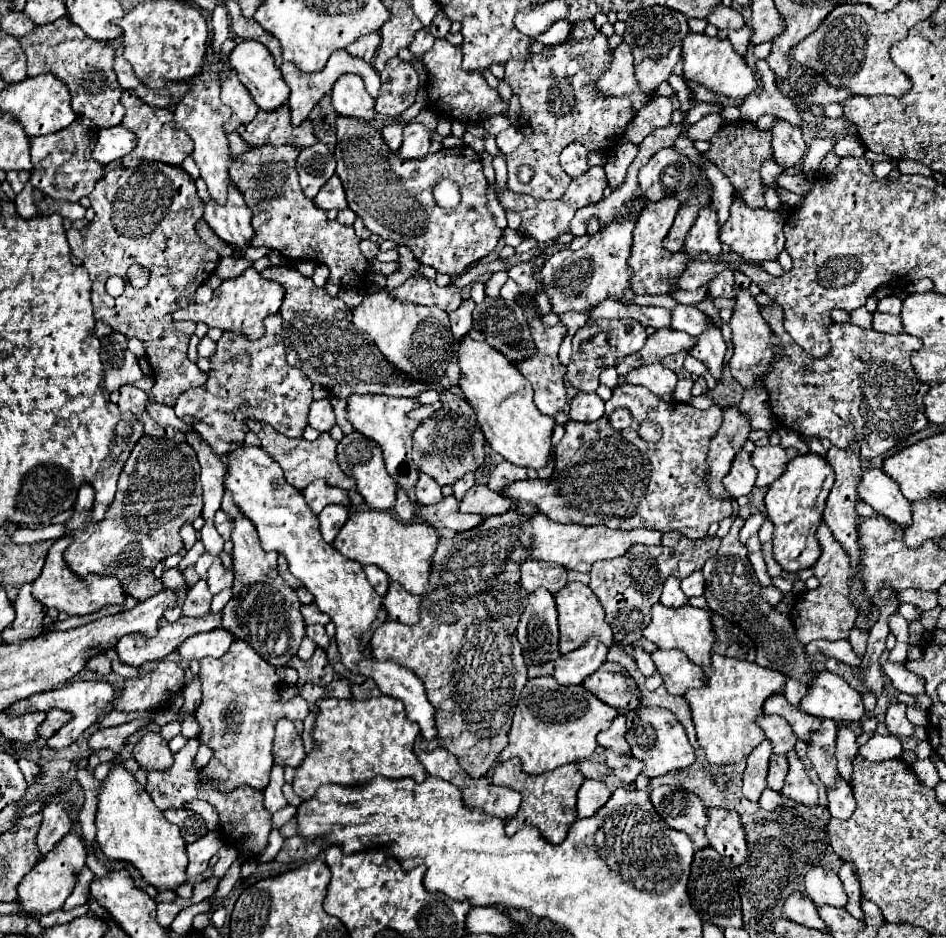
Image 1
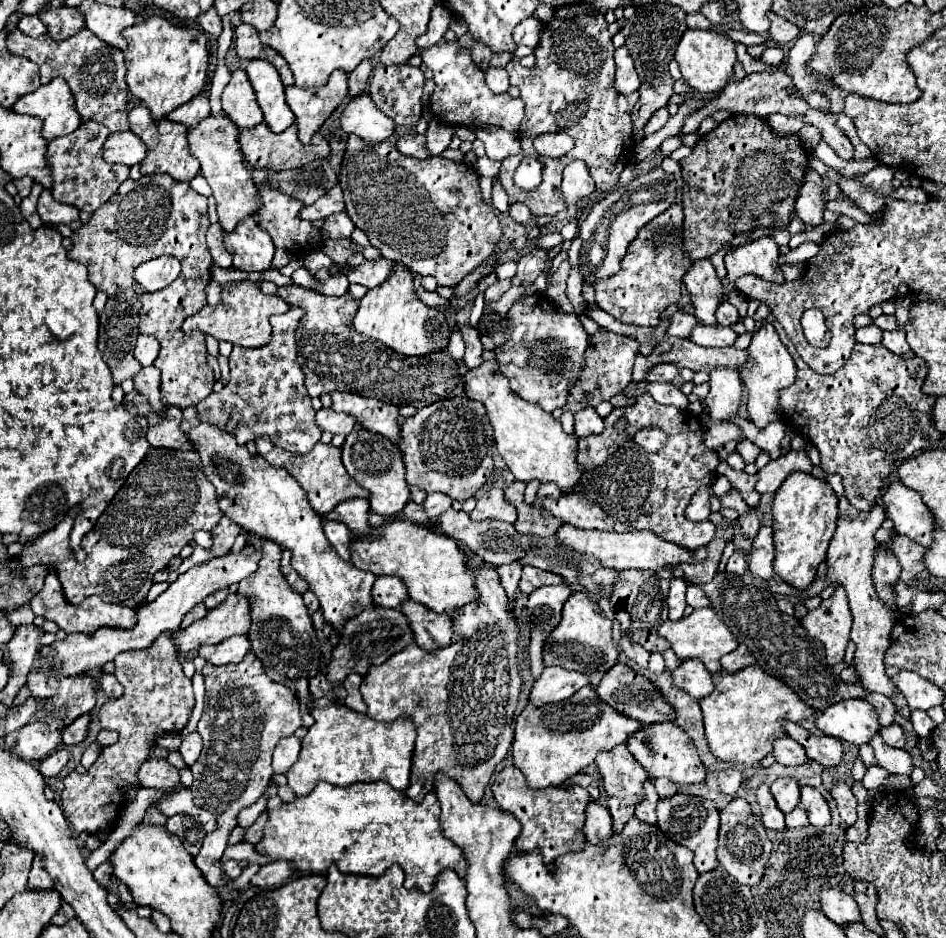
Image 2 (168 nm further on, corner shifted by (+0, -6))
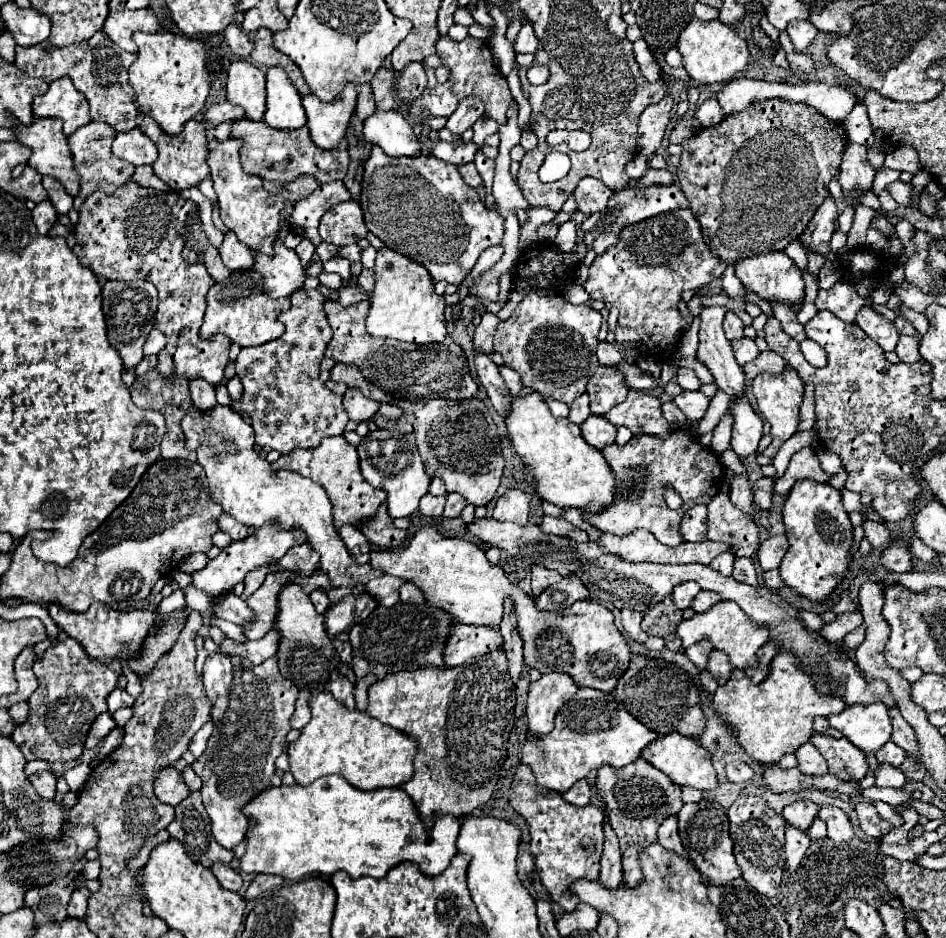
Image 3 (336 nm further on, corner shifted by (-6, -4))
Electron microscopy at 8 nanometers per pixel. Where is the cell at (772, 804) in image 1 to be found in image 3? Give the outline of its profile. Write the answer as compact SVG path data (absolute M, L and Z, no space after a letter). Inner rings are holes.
M815 819L813 825L809 827L807 835L809 835L811 839L823 839L823 837L827 837L827 825L825 825L821 819Z

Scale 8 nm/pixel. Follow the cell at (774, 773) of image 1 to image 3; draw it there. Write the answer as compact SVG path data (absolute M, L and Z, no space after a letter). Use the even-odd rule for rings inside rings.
M795 801L783 809L783 817L789 825L793 825L801 831L807 831L811 827L811 823L815 821L817 811L819 811L819 807L811 801Z

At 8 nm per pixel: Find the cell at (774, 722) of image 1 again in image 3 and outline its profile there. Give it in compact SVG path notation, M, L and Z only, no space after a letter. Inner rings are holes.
M813 743L801 745L801 749L797 749L795 755L799 759L801 773L805 775L825 775L827 773L827 761Z

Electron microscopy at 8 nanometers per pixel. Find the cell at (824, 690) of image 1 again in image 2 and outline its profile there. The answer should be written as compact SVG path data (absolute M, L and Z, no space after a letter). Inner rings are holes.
M845 699L829 705L815 721L825 735L849 741L855 745L867 743L879 731L877 713L865 699Z

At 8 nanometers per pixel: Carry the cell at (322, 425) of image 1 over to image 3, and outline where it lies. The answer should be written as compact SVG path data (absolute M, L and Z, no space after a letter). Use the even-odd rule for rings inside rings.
M347 389L345 393L345 409L349 413L349 419L353 421L367 421L379 411L379 403L365 397L359 389Z

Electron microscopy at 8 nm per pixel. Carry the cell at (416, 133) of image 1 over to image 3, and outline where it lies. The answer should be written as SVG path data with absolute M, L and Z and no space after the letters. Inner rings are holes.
M471 95L471 97L465 97L465 99L457 105L457 109L453 111L453 115L449 117L447 129L449 129L451 133L461 135L465 129L473 127L473 123L475 123L477 119L481 119L483 113L485 113L485 107L483 107L483 101L481 101L479 97L473 97L473 95Z

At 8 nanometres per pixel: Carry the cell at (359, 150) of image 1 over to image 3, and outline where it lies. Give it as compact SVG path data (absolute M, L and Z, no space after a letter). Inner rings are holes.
M375 145L369 161L365 163L363 191L359 203L365 213L365 223L369 231L377 235L389 249L395 249L405 257L421 263L431 273L433 281L461 285L475 267L479 255L487 247L501 243L505 233L505 219L497 211L485 209L485 203L479 199L477 191L463 181L455 165L449 165L433 155L405 159L385 157L385 153L381 153L381 149L377 149Z

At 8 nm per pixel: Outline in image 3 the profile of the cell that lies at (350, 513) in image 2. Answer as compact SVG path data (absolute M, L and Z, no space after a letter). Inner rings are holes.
M383 503L377 511L377 515L373 519L369 519L361 531L365 533L365 537L369 539L369 543L379 545L383 549L391 549L391 547L399 547L405 539L407 539L407 531L395 529L393 519L387 513L387 505Z

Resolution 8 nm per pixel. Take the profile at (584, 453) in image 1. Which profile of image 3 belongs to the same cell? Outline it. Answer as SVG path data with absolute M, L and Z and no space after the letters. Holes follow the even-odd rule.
M675 431L667 441L659 441L657 437L639 435L633 437L627 445L609 445L603 451L603 457L609 461L615 477L617 477L617 501L605 509L605 513L585 513L587 521L601 529L603 533L627 535L635 529L651 531L663 545L681 545L679 523L681 517L699 503L709 503L721 489L725 481L725 467L719 457L707 447L695 443L685 431ZM671 485L683 499L683 505L677 511L671 511L665 505L663 487Z

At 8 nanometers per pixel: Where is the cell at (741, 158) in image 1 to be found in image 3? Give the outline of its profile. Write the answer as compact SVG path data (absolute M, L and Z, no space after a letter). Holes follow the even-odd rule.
M765 99L765 101L755 101L753 105L749 105L749 109L727 115L721 123L717 123L713 127L701 129L699 133L685 139L681 145L683 145L683 153L681 153L681 165L677 169L677 177L679 177L681 189L685 191L689 203L691 203L689 209L693 211L697 221L701 223L703 237L705 237L705 243L709 245L709 249L713 249L713 253L717 253L717 257L721 257L721 261L735 265L737 261L753 257L753 255L783 251L791 241L799 239L799 235L805 231L811 217L819 209L819 205L825 201L825 197L829 193L829 181L839 175L839 165L843 161L843 151L847 145L847 133L845 133L843 123L837 123L837 121L823 117L817 109L813 109L805 103L791 103L787 99Z

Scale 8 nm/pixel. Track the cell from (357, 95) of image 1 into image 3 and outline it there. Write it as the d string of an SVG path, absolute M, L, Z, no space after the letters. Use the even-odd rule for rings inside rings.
M397 111L373 113L373 117L363 123L363 135L389 157L417 157L417 153L421 153L421 143L413 127Z

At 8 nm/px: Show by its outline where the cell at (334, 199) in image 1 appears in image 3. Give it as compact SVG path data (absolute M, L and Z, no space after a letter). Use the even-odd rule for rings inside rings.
M343 181L319 185L309 197L299 199L295 203L293 213L289 215L289 227L295 229L301 237L311 239L313 245L319 245L321 243L321 237L317 231L319 219L333 205L337 205L341 201L349 201L349 199L351 199L351 195L347 191L347 187L343 185Z

